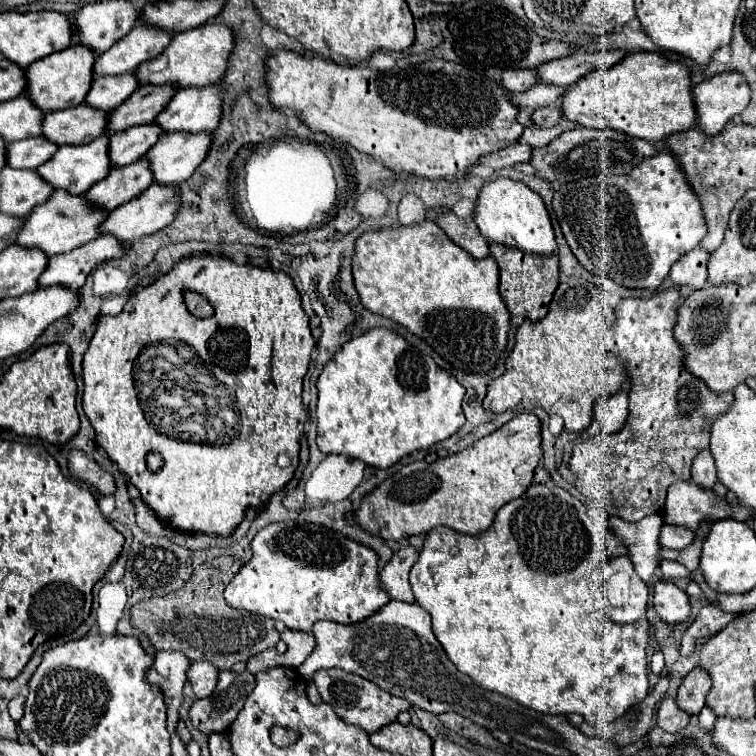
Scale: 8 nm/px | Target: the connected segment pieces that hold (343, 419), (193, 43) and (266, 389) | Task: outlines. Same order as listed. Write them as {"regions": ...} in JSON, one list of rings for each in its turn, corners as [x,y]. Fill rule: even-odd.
{"regions":[[[[385,328],[369,330],[343,344],[341,352],[337,352],[319,374],[317,390],[319,450],[323,454],[345,454],[357,458],[367,466],[389,468],[403,456],[449,438],[465,424],[461,410],[465,388],[447,370],[439,368],[431,356],[417,352],[403,336]]],[[[209,22],[199,28],[175,34],[173,40],[169,42],[169,46],[157,58],[141,62],[133,74],[139,82],[139,86],[147,86],[147,84],[153,84],[153,86],[171,84],[175,88],[207,86],[207,84],[213,84],[225,72],[231,46],[233,46],[231,30],[223,24]]],[[[213,254],[213,256],[193,256],[185,258],[175,268],[155,280],[145,290],[133,294],[121,314],[117,316],[99,316],[93,340],[83,358],[83,412],[95,428],[95,442],[105,448],[109,458],[119,466],[119,470],[129,478],[133,486],[139,488],[143,502],[169,526],[179,532],[193,534],[209,534],[209,536],[231,536],[237,526],[243,522],[245,512],[249,508],[261,508],[271,494],[279,492],[291,478],[299,464],[299,438],[303,436],[303,426],[307,420],[305,406],[301,402],[303,392],[303,376],[307,374],[307,366],[311,360],[311,350],[315,348],[315,340],[309,330],[307,316],[301,308],[301,296],[293,284],[293,280],[285,272],[263,270],[257,266],[239,266],[233,260]],[[193,290],[211,302],[215,308],[213,318],[201,320],[193,316],[185,302],[183,292]]]]}

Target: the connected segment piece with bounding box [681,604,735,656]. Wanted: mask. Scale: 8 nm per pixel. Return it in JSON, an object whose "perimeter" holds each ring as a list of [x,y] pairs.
{"perimeter":[[[705,604],[699,610],[699,614],[697,614],[695,622],[691,624],[691,628],[681,638],[681,654],[683,656],[691,654],[693,648],[695,648],[695,640],[697,638],[711,638],[723,626],[727,626],[731,620],[735,620],[735,614],[723,612],[723,610],[719,610],[719,608],[711,606],[711,604]]]}

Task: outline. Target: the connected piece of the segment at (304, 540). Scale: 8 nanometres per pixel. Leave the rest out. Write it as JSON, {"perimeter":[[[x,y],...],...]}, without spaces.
{"perimeter":[[[297,520],[265,526],[251,542],[251,560],[241,566],[235,578],[225,588],[225,600],[237,610],[261,614],[283,622],[291,630],[309,632],[319,620],[335,620],[339,624],[359,622],[377,612],[391,598],[381,590],[377,580],[377,554],[343,534],[337,534],[319,524],[299,524]]]}

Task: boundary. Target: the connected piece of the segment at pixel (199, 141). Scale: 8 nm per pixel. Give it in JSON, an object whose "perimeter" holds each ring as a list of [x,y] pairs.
{"perimeter":[[[211,132],[201,134],[161,134],[159,142],[143,156],[153,174],[153,182],[181,184],[203,162]]]}

